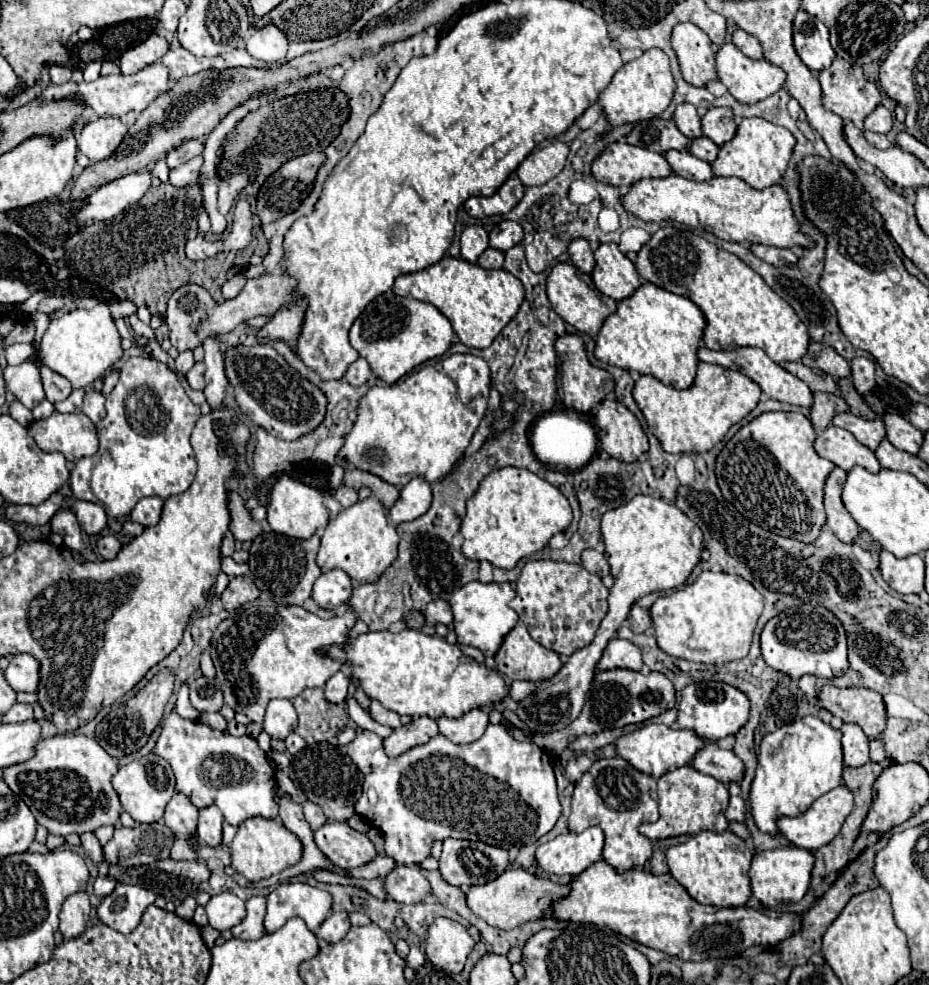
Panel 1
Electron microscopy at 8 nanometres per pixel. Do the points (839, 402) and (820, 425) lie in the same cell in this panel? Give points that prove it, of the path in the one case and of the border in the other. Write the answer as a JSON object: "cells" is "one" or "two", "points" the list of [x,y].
{"cells":"one","points":[[828,410]]}

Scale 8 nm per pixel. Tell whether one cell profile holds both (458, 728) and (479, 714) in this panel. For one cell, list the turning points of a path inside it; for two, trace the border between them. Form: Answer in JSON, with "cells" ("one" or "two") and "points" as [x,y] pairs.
{"cells":"one","points":[[467,722]]}

